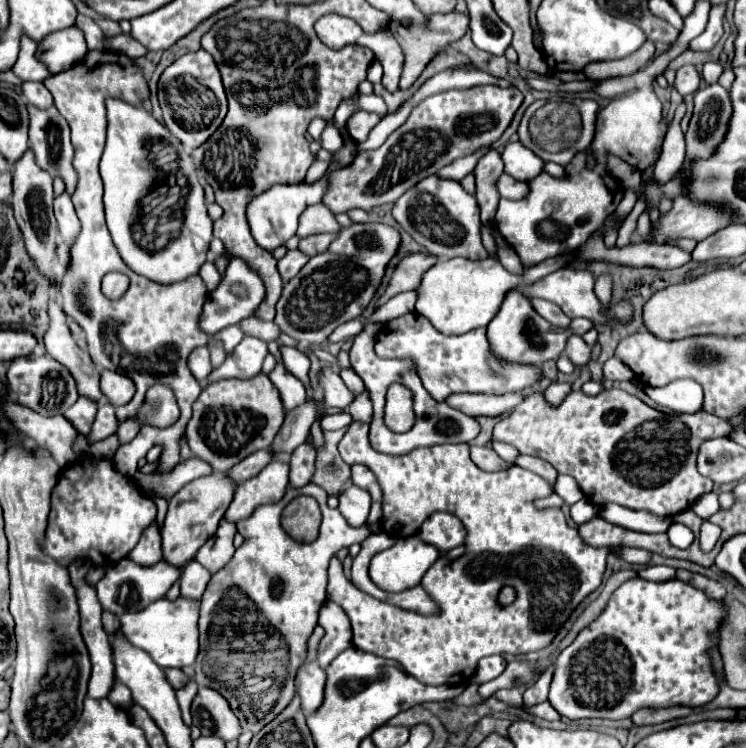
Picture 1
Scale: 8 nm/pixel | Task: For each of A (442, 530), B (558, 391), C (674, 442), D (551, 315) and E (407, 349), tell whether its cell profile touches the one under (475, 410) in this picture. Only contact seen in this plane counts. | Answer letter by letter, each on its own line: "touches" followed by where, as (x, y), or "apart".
A: apart
B: apart
C: touches (515, 406)
D: apart
E: touches (483, 393)

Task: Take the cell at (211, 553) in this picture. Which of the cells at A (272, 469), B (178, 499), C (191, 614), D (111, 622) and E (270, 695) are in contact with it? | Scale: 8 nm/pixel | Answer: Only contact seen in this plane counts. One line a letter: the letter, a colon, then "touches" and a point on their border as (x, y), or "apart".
A: touches (228, 521)
B: touches (208, 539)
C: apart
D: apart
E: touches (225, 564)

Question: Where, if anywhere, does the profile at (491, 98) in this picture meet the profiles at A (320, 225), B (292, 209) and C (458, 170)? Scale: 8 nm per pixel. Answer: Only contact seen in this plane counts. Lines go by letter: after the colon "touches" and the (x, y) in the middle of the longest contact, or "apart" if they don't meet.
A: touches (328, 208)
B: touches (324, 188)
C: touches (459, 158)

